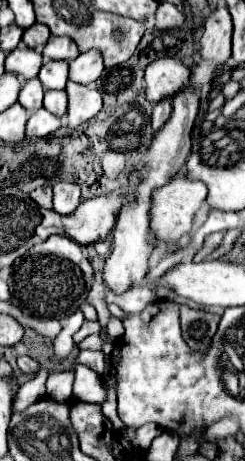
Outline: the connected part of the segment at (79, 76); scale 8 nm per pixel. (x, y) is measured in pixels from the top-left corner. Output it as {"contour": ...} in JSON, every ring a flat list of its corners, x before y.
{"contour":[[96,49,80,53,76,59,70,61,70,81,76,81,80,85,88,85,96,81,104,71,102,57]]}

